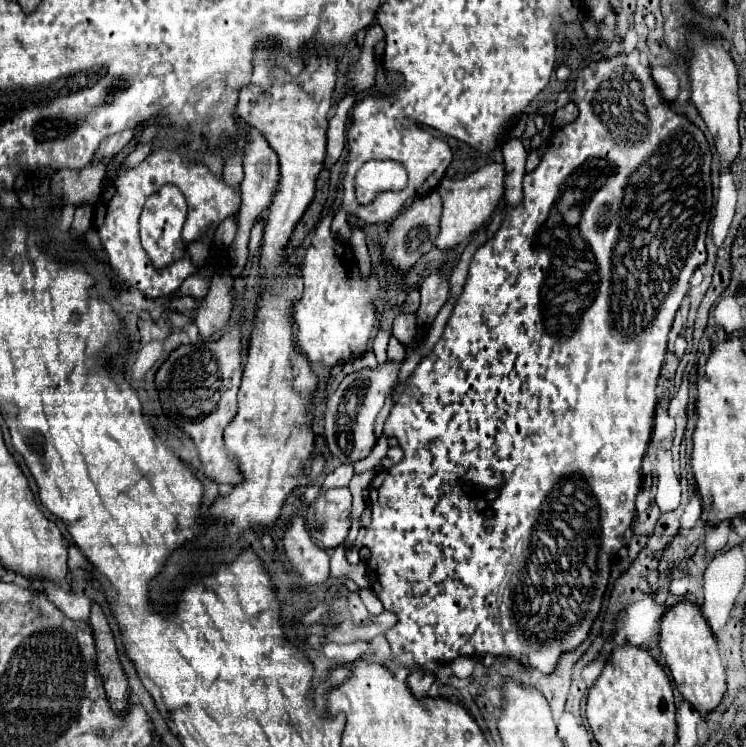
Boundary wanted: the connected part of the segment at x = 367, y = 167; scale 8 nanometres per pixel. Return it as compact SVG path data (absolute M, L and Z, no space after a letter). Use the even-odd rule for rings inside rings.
M371 160L358 170L355 177L356 199L362 205L374 200L382 191L401 191L407 184L407 172L399 162Z

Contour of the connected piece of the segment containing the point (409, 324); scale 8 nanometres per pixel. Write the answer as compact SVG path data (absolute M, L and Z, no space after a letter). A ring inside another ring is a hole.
M401 316L393 322L393 336L403 344L409 346L415 336L415 318L413 316Z

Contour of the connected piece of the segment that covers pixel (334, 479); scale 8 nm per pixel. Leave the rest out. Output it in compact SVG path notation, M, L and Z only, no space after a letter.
M341 464L325 476L321 490L329 490L333 486L347 486L351 478L353 478L353 466L351 464Z

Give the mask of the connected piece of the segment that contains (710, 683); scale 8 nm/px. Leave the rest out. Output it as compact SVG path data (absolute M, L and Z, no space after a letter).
M679 602L665 612L665 616L661 618L659 648L681 698L691 704L691 708L697 710L701 716L707 716L717 710L727 694L725 666L719 656L715 636L705 624L699 606L691 602Z

